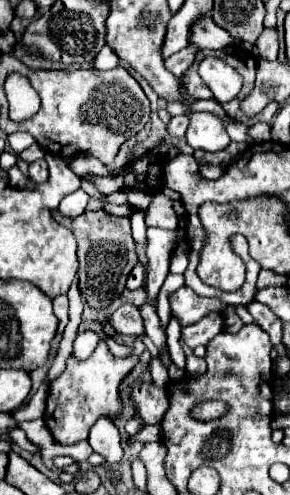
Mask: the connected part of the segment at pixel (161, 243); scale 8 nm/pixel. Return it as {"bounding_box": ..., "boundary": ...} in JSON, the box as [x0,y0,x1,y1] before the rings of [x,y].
{"bounding_box":[147,227,179,297],"boundary":[[[157,227],[147,229],[147,293],[149,297],[157,297],[167,273],[169,273],[169,255],[173,249],[173,241],[179,237],[179,231],[163,231]]]}

